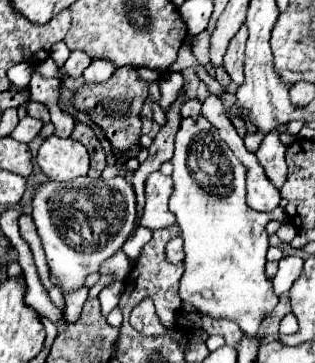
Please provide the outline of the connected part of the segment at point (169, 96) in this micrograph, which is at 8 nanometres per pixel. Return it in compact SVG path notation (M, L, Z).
M171 73L171 75L159 79L159 89L161 89L159 107L161 107L165 113L167 113L167 109L171 107L171 103L177 99L181 87L183 87L183 75L181 75L181 73Z

